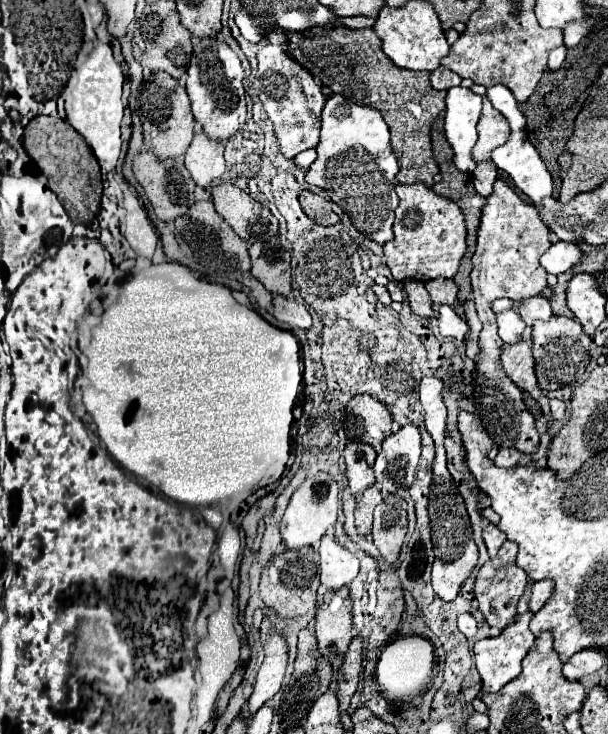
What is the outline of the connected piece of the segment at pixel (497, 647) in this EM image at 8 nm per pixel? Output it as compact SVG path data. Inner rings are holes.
M526 612L518 618L518 622L510 624L500 636L496 638L484 638L484 640L478 640L474 644L474 656L476 656L476 670L482 678L482 690L480 694L476 696L472 704L476 712L481 714L488 714L487 706L482 702L482 694L486 692L494 692L494 690L500 690L504 684L508 684L510 680L514 680L518 674L520 674L520 664L524 660L524 656L530 652L532 644L534 644L534 636L530 634L530 618L532 614Z

